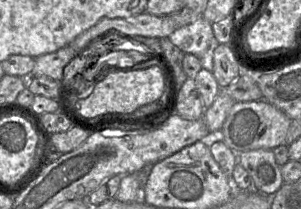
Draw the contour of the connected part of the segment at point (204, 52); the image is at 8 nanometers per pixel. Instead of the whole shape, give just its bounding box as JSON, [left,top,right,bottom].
[168,17,219,70]

